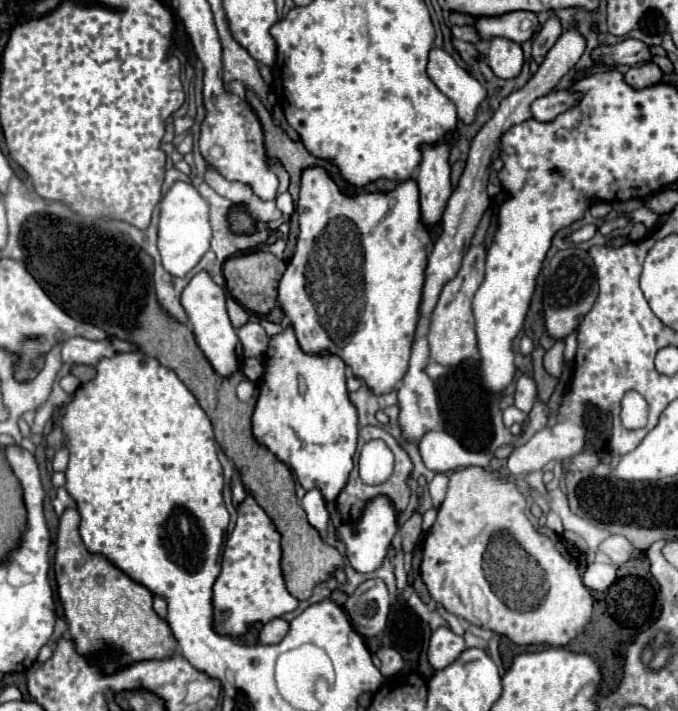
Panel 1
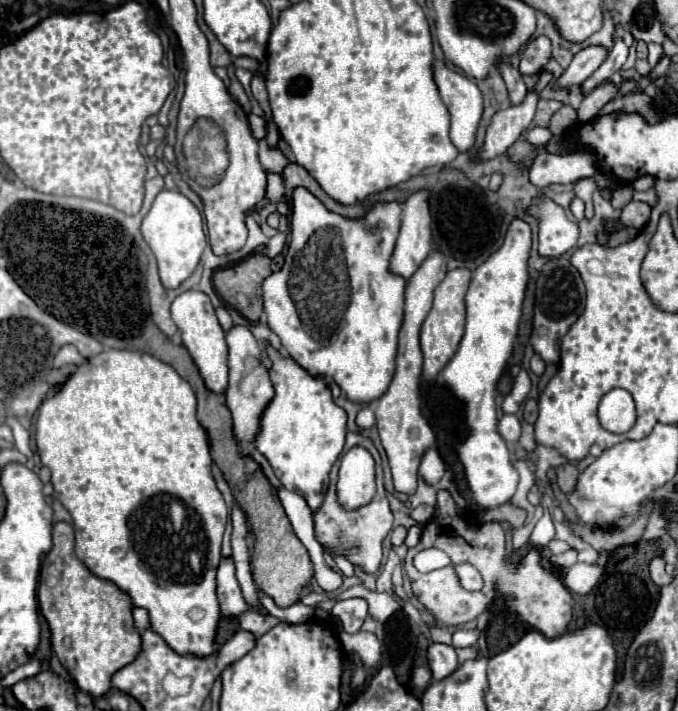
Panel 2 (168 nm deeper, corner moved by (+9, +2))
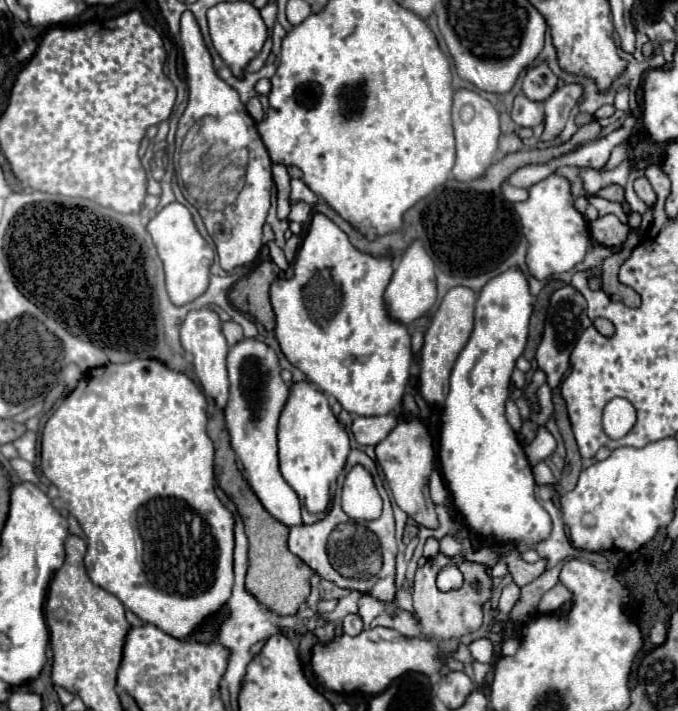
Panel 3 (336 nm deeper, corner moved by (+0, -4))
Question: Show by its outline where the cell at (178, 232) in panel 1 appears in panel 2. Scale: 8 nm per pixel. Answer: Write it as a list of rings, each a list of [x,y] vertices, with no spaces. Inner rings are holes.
[[[162,190],[146,218],[142,220],[142,236],[158,260],[158,272],[166,290],[178,288],[198,266],[206,248],[206,236],[202,230],[202,216],[198,208],[176,190]]]

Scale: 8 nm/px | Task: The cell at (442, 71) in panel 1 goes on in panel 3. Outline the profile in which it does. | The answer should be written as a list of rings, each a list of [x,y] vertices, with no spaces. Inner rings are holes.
[[[459,88],[453,94],[453,128],[457,140],[457,162],[453,168],[455,180],[475,180],[483,176],[487,166],[493,162],[499,138],[499,114],[489,100],[473,90]]]

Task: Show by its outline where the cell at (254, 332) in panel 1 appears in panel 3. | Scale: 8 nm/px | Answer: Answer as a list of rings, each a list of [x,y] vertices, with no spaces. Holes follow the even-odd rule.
[[[241,340],[229,348],[229,402],[225,406],[225,424],[231,436],[231,448],[247,470],[247,482],[255,490],[265,510],[287,526],[299,526],[301,502],[293,488],[281,478],[277,458],[277,420],[287,402],[289,388],[281,380],[281,366],[277,354],[259,340]]]

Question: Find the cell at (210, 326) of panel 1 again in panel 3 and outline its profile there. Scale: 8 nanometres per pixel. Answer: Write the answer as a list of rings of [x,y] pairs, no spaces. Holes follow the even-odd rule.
[[[211,308],[191,310],[187,314],[187,318],[183,320],[183,324],[181,324],[181,344],[187,352],[193,354],[193,366],[197,362],[195,374],[197,374],[205,394],[215,398],[219,408],[225,408],[227,400],[229,400],[229,378],[227,378],[227,366],[225,366],[229,346],[227,346],[227,340],[223,336],[223,332],[221,332],[219,314]]]

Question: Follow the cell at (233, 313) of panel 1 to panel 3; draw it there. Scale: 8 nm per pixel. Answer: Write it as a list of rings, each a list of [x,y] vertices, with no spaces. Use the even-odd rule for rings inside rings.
[[[233,320],[223,322],[223,334],[225,334],[229,346],[237,344],[239,340],[243,340],[243,328],[241,328],[237,322],[233,322]]]

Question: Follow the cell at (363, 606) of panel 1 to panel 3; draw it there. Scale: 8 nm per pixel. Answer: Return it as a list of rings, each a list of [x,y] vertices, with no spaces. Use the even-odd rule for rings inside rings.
[[[349,614],[343,618],[343,632],[349,636],[357,636],[363,630],[363,620],[359,614]]]

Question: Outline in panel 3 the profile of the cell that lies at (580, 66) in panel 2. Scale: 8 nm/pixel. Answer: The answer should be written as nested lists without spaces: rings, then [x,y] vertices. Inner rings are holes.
[[[573,82],[573,84],[563,84],[561,88],[557,88],[543,102],[545,104],[545,132],[541,140],[551,140],[563,130],[571,108],[577,104],[581,96],[583,96],[583,86]]]

